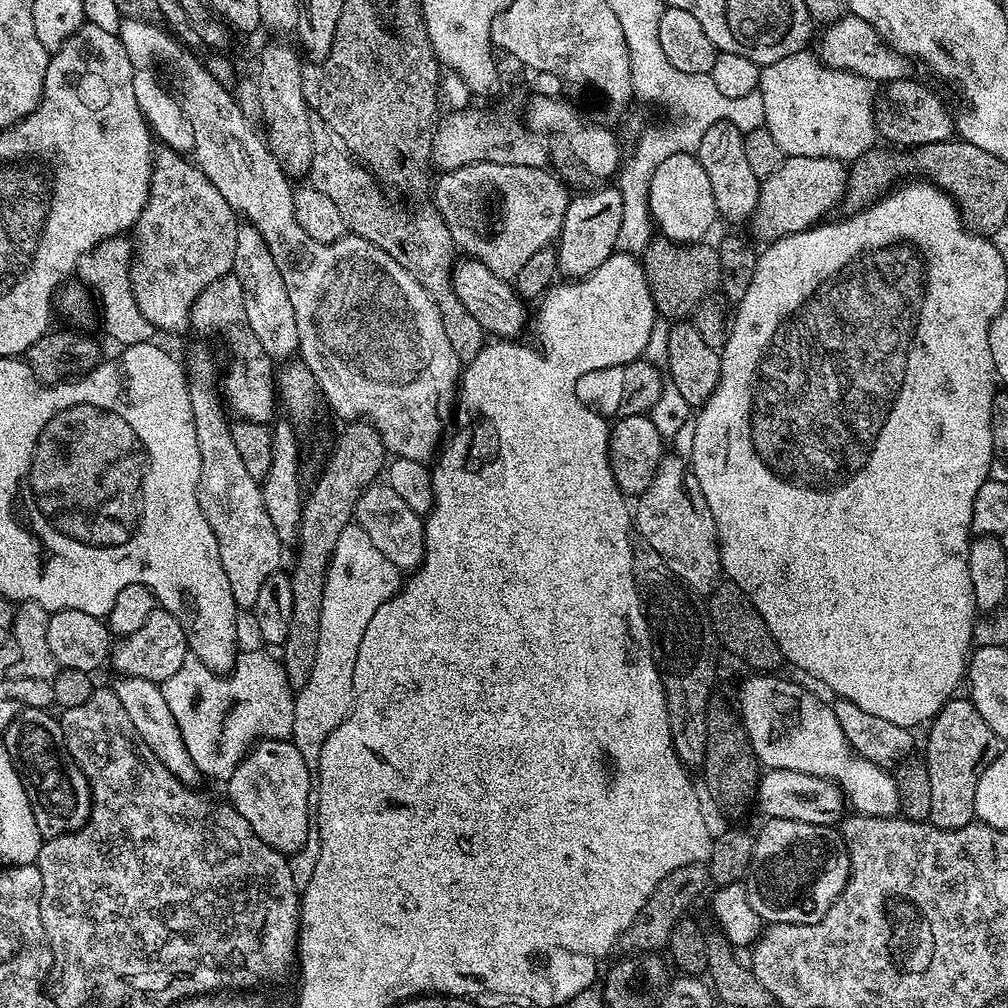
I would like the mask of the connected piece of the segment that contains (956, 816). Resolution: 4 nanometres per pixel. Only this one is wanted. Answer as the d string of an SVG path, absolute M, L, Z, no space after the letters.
M967 698L949 700L931 721L928 730L928 749L922 754L930 776L928 820L942 830L958 830L977 819L974 798L978 780L1002 751L1002 741L990 726L986 726L982 714L978 714Z

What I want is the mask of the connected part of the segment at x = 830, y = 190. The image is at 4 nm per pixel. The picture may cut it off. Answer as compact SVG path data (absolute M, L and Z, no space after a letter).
M789 156L785 159L774 174L770 174L765 180L760 181L760 193L758 194L758 206L754 210L750 227L764 239L764 242L781 240L790 234L798 234L802 230L813 227L821 221L832 207L839 205L844 199L844 191L848 189L848 168L843 160L831 160L830 158L802 158L801 156Z

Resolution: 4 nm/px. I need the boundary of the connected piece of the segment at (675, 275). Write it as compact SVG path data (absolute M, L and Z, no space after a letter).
M656 238L642 253L644 272L648 276L650 294L661 317L668 322L680 322L691 317L720 286L720 267L715 247L708 242L677 244L671 240Z

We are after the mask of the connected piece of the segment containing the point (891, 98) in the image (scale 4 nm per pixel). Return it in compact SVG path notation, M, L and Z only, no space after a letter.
M901 78L887 81L883 85L884 93L877 95L874 100L874 111L876 113L876 130L881 137L889 140L892 146L919 146L921 144L933 144L939 140L950 140L954 136L954 116L948 113L948 108L922 84L914 80Z

